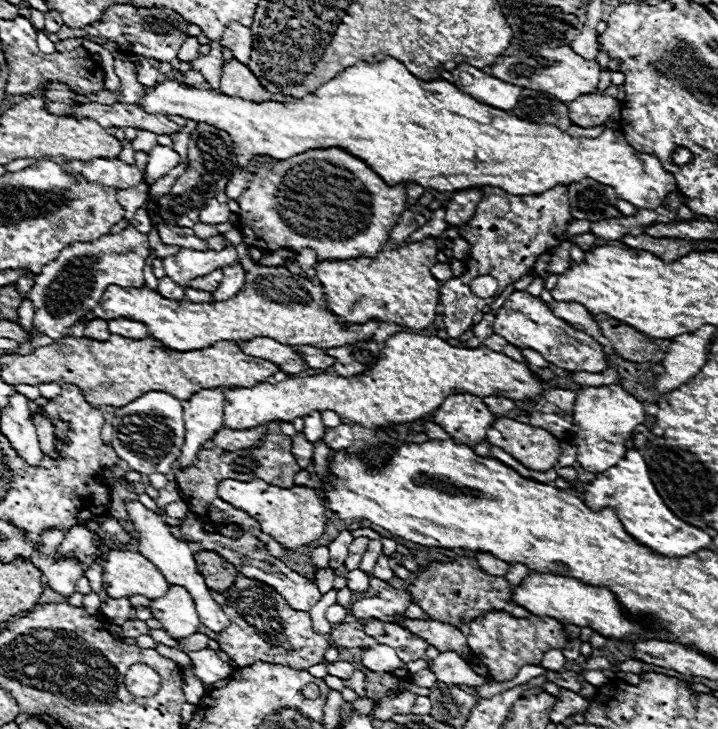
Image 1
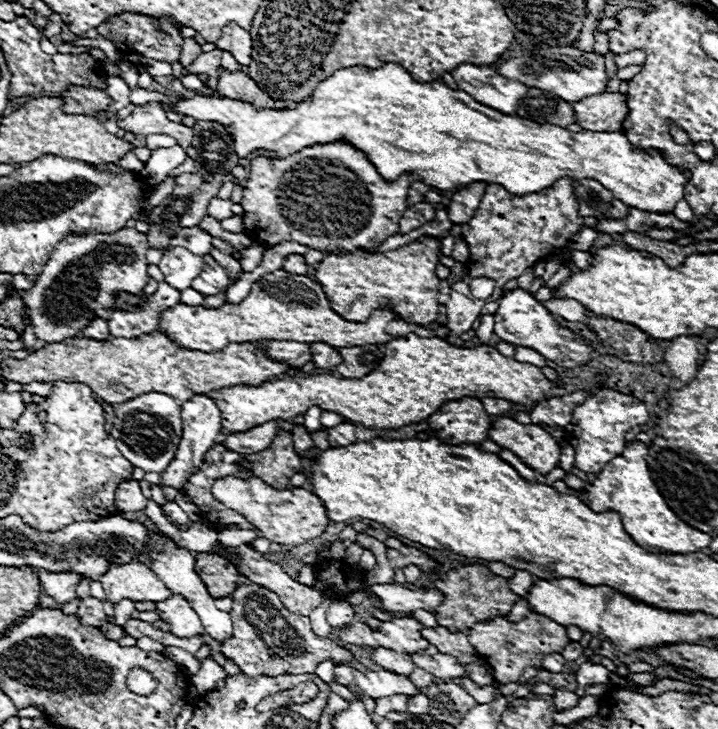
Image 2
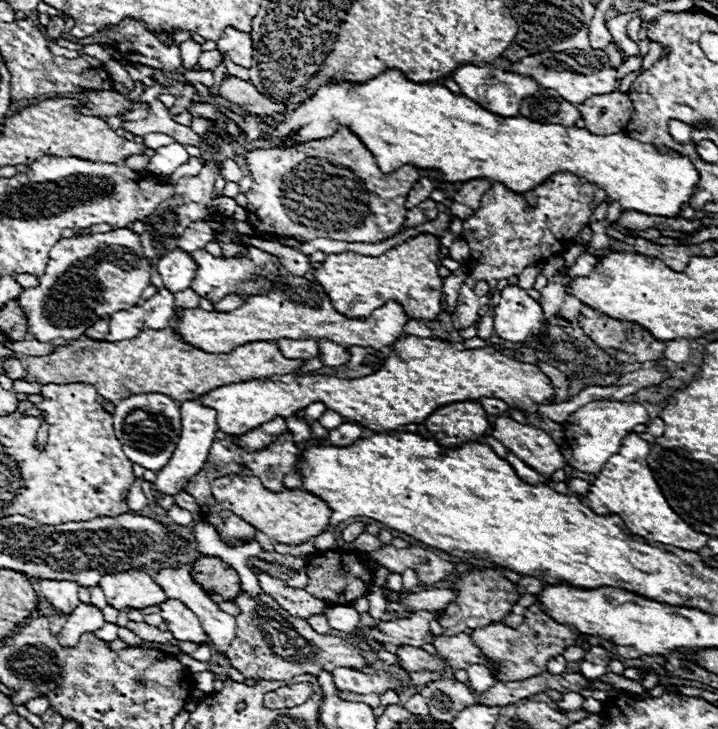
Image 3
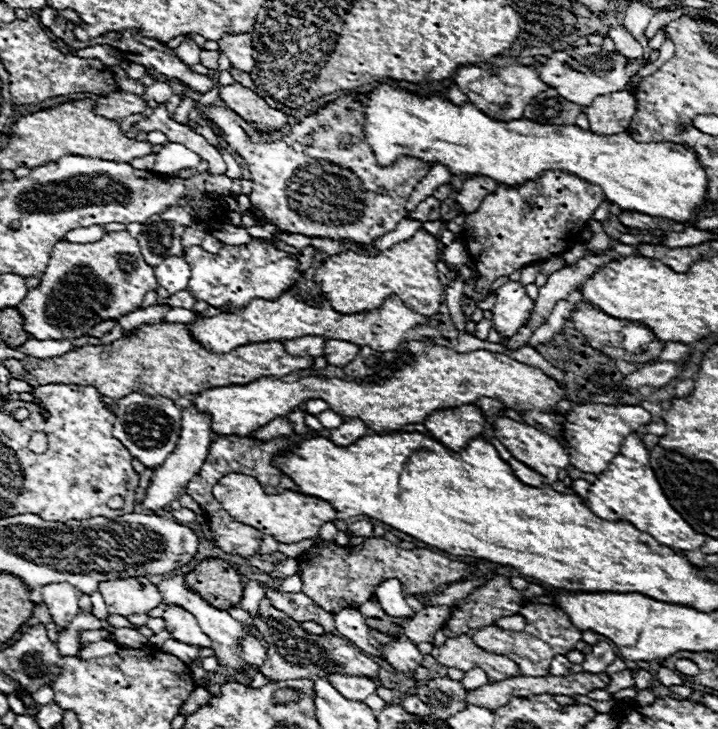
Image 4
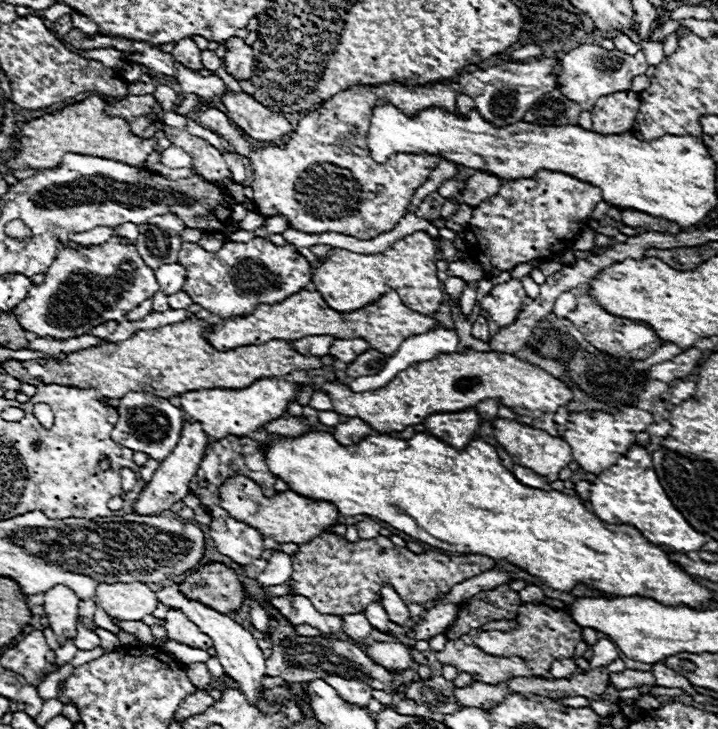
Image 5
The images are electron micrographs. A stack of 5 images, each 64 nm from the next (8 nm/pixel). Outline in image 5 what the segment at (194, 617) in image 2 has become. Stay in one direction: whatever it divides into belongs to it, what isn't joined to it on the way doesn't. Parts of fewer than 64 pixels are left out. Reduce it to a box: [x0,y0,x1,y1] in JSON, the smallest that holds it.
[164,610,212,650]

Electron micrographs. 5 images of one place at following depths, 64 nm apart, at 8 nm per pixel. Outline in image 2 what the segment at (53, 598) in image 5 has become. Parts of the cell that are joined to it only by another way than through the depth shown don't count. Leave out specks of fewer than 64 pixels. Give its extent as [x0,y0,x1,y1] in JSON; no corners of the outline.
[38,572,80,604]

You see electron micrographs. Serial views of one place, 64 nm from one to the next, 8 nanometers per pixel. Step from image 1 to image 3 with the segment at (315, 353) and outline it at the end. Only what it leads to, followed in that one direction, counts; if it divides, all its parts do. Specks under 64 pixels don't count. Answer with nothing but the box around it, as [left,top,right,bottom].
[320,340,348,366]

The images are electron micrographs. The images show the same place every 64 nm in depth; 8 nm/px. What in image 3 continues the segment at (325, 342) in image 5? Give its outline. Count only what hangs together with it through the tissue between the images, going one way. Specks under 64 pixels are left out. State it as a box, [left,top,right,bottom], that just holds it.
[276,338,320,360]

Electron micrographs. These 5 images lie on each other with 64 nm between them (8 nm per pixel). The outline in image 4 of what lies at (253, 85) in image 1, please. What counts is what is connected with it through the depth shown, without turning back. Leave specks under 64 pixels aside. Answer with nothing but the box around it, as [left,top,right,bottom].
[220,82,288,132]

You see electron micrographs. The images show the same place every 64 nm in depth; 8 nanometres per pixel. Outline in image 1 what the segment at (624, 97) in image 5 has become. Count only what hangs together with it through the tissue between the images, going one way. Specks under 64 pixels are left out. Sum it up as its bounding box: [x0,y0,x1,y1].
[568,94,622,130]

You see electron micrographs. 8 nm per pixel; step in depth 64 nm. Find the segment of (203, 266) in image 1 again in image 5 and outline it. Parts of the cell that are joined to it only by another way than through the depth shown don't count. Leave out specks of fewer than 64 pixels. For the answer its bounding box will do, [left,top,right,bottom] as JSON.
[154,264,186,294]

